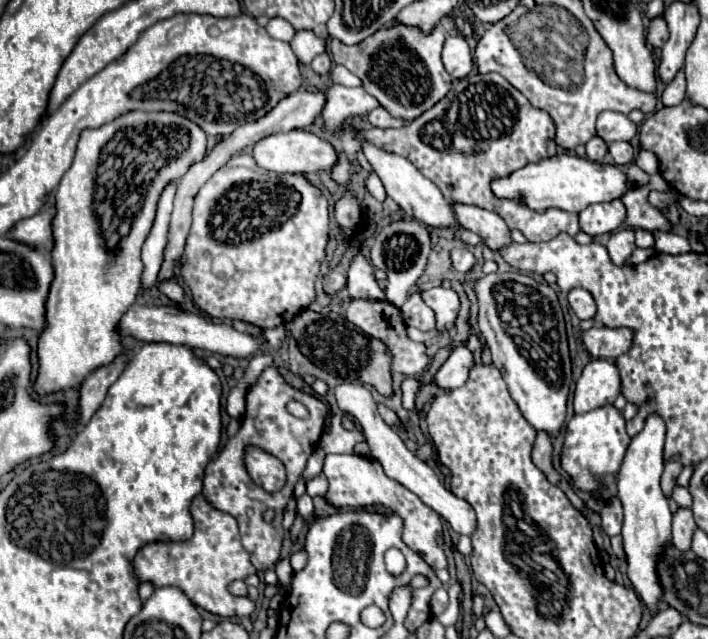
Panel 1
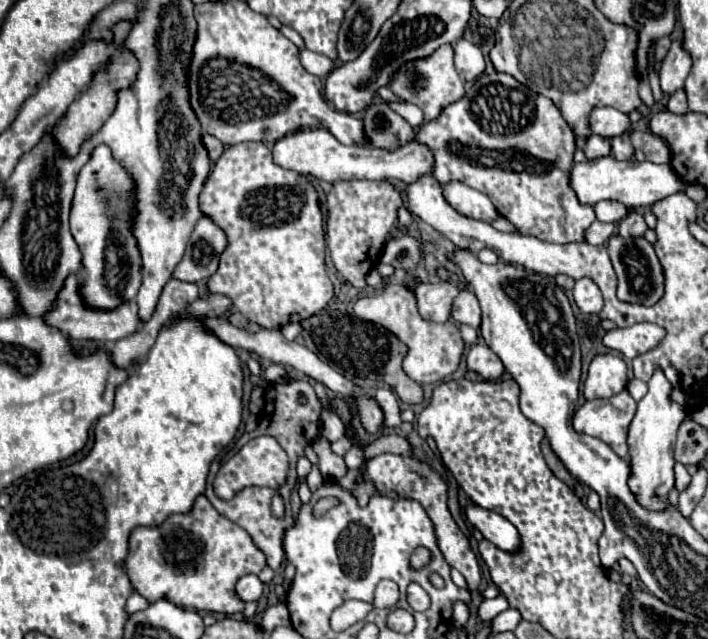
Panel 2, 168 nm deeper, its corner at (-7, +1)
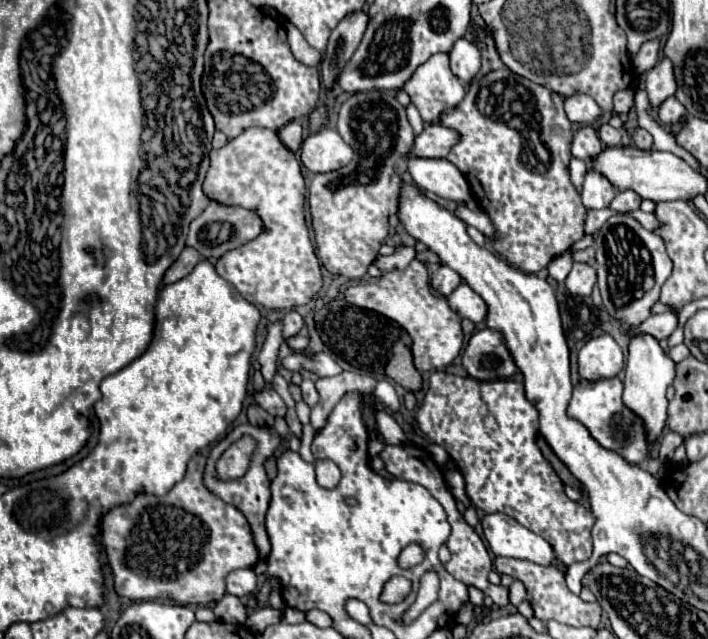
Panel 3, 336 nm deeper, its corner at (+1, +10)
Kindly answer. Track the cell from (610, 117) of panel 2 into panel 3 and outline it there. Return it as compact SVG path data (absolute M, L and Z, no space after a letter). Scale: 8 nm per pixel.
M589 95L565 97L565 113L573 123L593 123L601 115L601 107Z

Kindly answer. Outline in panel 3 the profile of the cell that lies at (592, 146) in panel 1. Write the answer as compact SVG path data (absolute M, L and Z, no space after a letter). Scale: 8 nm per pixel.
M583 127L575 133L573 145L571 145L571 155L575 159L583 159L585 163L593 161L599 153L603 151L603 143L597 137L597 131L593 127Z

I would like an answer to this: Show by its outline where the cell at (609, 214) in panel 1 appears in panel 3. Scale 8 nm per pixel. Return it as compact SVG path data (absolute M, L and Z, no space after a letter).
M591 167L587 169L585 181L583 181L583 191L581 191L581 199L587 209L609 207L615 193L617 193L617 189L607 181L607 177L603 177L601 173L595 173L595 169L591 169Z

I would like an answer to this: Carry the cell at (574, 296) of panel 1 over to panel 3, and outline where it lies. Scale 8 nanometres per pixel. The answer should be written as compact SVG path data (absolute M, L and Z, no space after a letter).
M575 263L571 273L565 279L567 289L575 295L591 295L591 289L595 283L597 283L595 269L587 263Z

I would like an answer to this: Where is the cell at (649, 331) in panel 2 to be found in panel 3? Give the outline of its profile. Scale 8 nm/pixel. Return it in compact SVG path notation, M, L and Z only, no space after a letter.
M663 313L663 315L651 315L645 323L639 327L629 329L629 333L651 333L657 339L669 339L669 335L677 329L677 313Z

